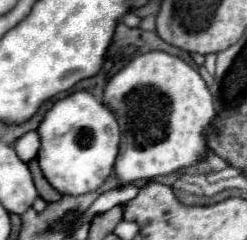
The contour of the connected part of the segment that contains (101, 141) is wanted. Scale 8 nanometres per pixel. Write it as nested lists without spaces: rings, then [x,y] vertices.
[[[79,90],[57,100],[45,114],[37,132],[41,136],[41,150],[37,154],[39,166],[51,186],[61,194],[77,196],[93,192],[113,172],[121,136],[119,124],[113,112],[109,112],[103,102],[87,90]]]

